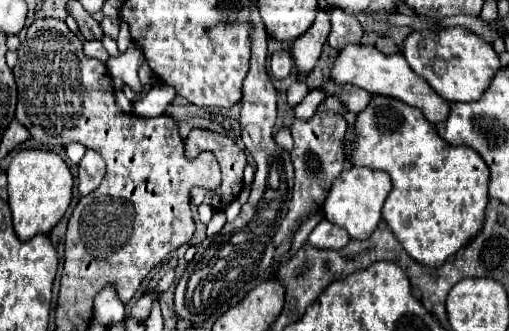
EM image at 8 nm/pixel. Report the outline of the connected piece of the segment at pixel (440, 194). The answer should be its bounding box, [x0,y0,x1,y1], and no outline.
[351,96,489,266]

